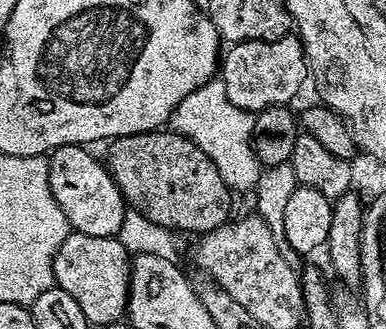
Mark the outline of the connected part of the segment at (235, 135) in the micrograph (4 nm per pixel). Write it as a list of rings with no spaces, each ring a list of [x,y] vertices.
[[[210,79],[190,94],[186,94],[186,98],[182,98],[176,111],[172,113],[170,124],[175,131],[193,140],[207,154],[210,162],[218,166],[218,174],[222,174],[226,186],[233,193],[251,193],[255,189],[262,173],[261,162],[252,146],[255,115],[234,106],[234,102],[226,98],[223,80]]]

